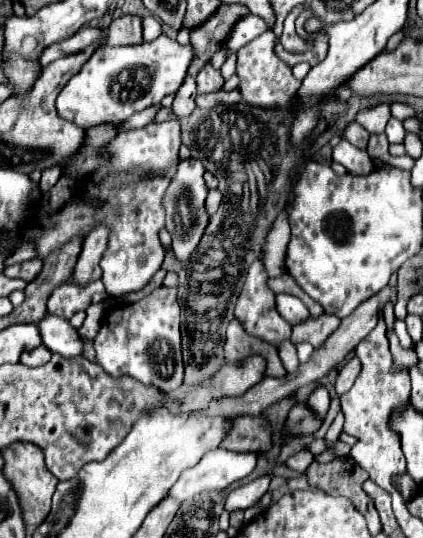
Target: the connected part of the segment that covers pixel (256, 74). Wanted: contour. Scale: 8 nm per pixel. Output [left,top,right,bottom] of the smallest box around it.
[237,31,301,109]

